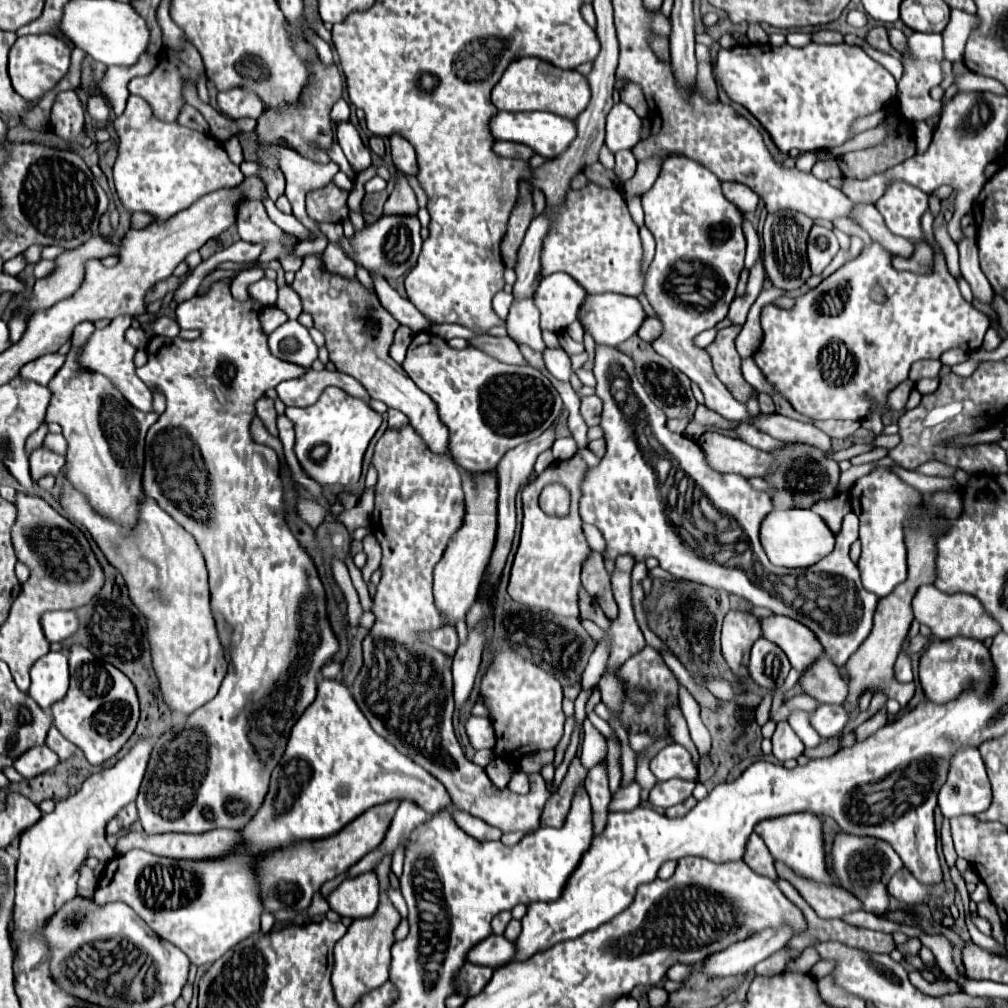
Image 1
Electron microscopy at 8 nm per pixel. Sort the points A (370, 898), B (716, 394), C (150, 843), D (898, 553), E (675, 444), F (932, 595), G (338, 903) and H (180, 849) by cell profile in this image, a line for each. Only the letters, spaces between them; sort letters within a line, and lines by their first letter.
A G
B
C H
D
E
F

